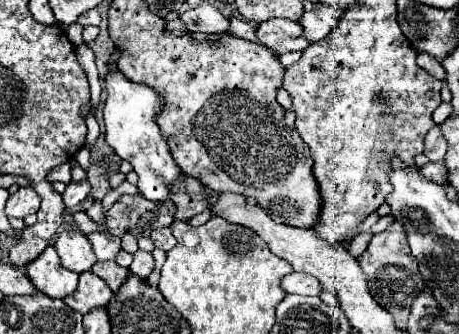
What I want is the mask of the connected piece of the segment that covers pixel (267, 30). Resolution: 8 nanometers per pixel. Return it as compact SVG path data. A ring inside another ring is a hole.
M271 19L257 27L259 43L267 45L275 53L283 55L289 51L305 51L309 43L303 37L303 27L287 19Z

